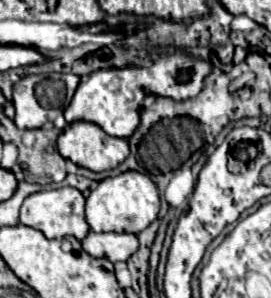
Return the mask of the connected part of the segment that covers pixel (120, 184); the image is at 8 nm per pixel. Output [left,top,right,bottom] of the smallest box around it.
[86,170,160,232]

